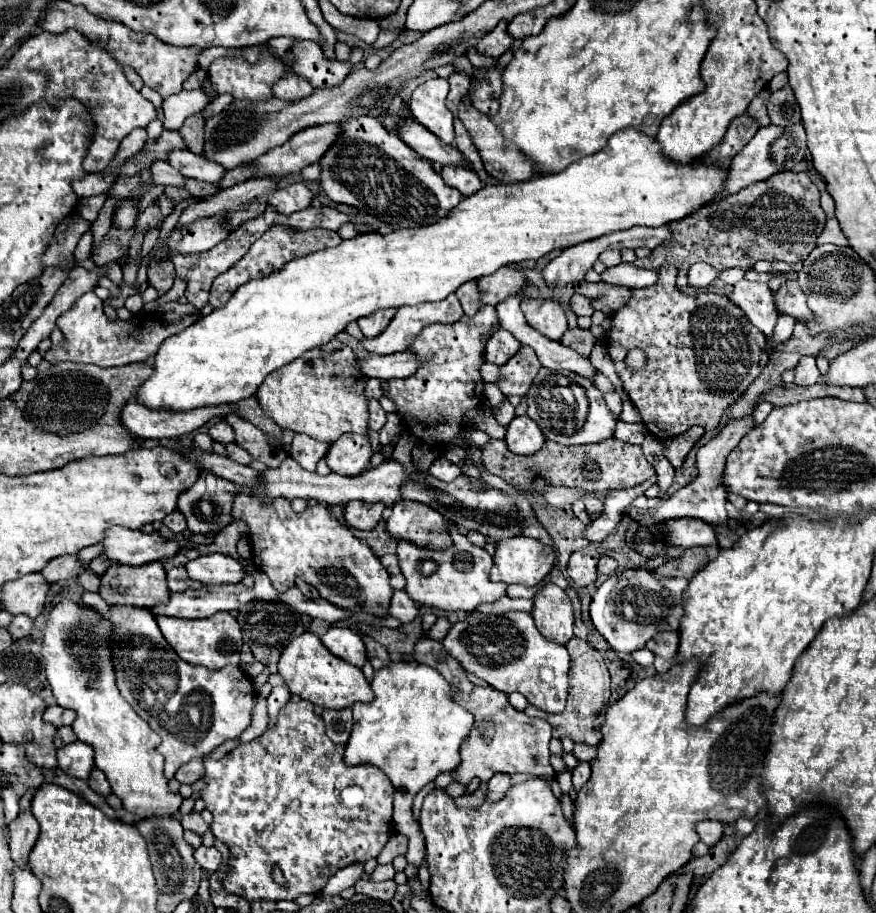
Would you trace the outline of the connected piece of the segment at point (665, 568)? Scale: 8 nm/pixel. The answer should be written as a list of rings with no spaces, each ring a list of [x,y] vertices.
[[[687,547],[683,549],[681,557],[675,557],[667,561],[665,565],[657,567],[655,573],[661,573],[663,577],[685,577],[691,579],[705,563],[709,561],[705,547]]]

